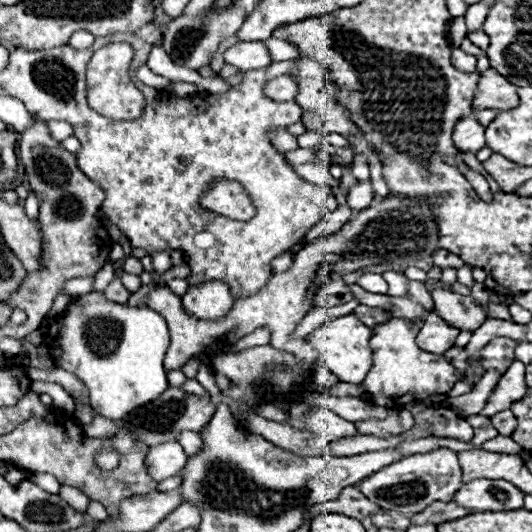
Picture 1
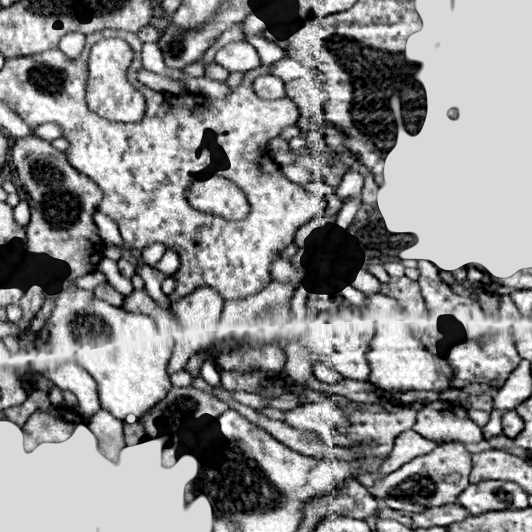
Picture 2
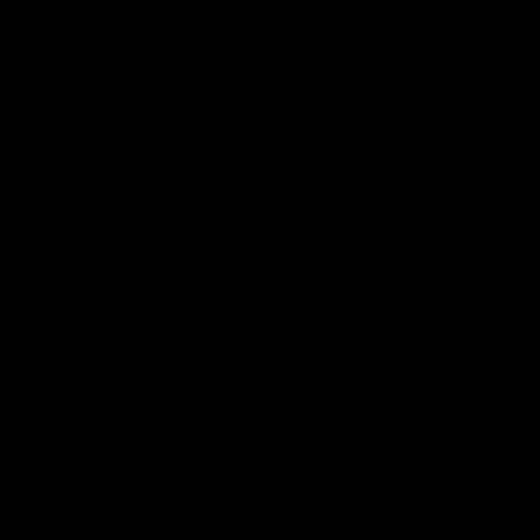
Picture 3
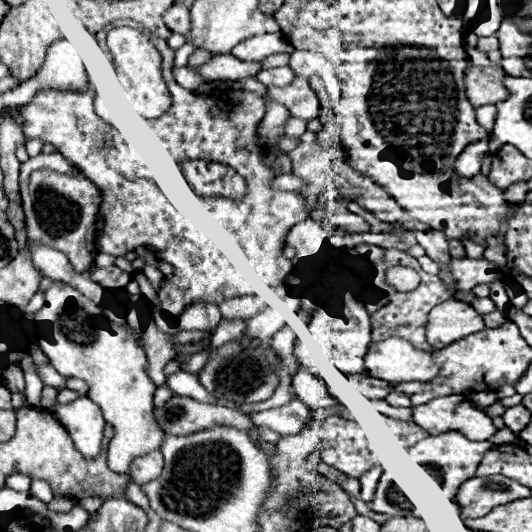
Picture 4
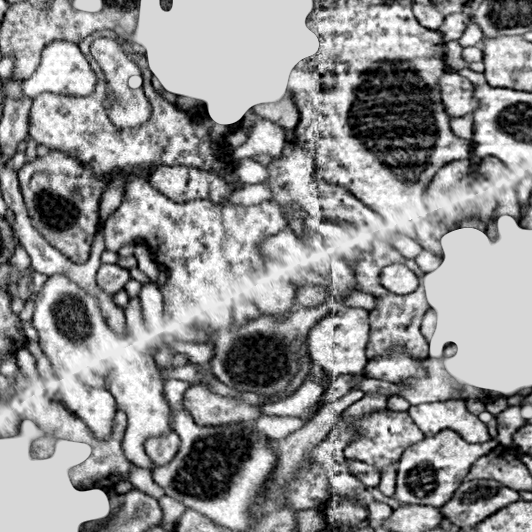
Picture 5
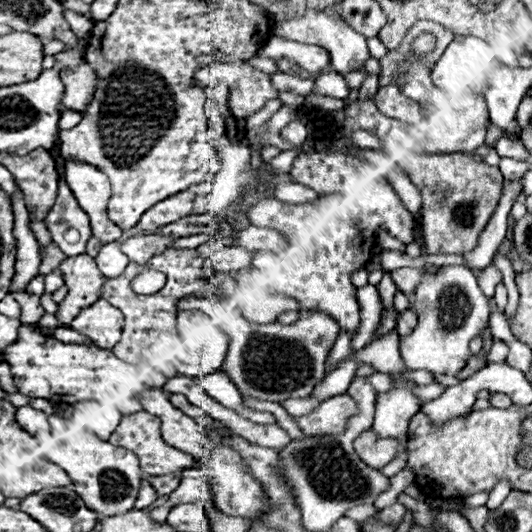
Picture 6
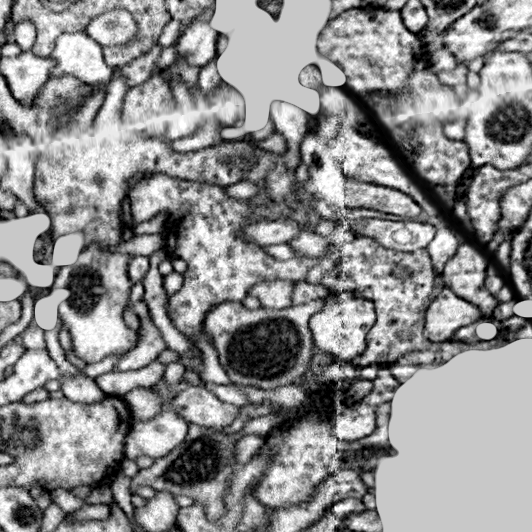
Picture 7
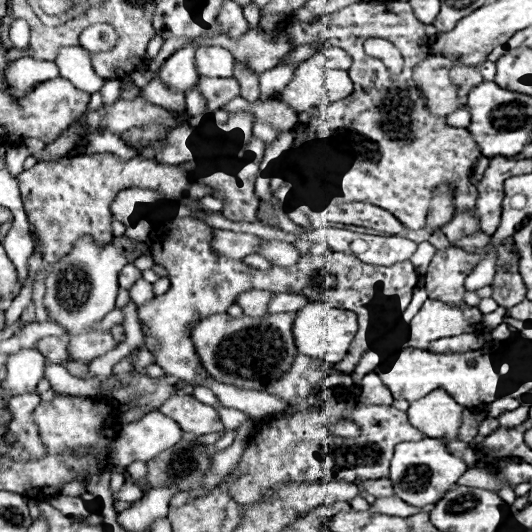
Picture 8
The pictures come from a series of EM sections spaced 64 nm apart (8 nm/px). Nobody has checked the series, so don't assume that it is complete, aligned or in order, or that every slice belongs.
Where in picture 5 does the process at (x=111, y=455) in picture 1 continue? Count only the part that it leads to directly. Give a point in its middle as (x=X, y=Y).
(x=97, y=407)

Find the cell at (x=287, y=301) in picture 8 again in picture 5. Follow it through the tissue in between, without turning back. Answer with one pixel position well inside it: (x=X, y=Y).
(x=307, y=297)

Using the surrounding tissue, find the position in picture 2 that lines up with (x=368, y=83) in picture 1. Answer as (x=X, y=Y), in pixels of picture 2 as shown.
(x=362, y=83)

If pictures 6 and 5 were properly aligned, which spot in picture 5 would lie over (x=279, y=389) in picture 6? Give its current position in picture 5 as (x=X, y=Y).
(x=255, y=382)

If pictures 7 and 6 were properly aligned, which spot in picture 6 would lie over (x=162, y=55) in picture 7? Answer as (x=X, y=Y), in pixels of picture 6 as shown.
(x=385, y=67)

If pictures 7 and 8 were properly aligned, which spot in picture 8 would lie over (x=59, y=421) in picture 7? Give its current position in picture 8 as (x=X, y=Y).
(x=50, y=425)

